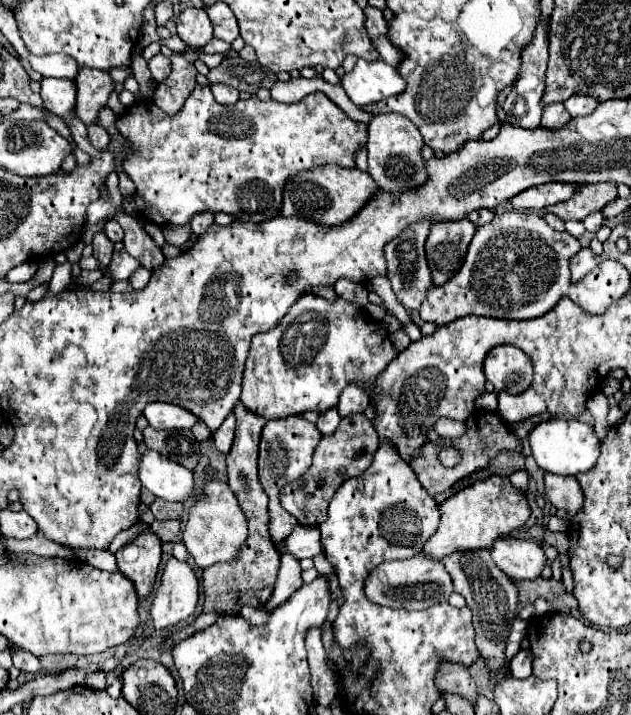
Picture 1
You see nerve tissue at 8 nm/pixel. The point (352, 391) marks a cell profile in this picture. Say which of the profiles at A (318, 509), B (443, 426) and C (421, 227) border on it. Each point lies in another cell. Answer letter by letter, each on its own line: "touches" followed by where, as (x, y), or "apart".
A: touches (352, 414)
B: apart
C: apart

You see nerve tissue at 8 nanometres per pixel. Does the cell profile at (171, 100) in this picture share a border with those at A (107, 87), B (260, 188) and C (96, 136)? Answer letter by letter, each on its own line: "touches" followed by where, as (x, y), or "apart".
A: apart
B: touches (181, 107)
C: apart

